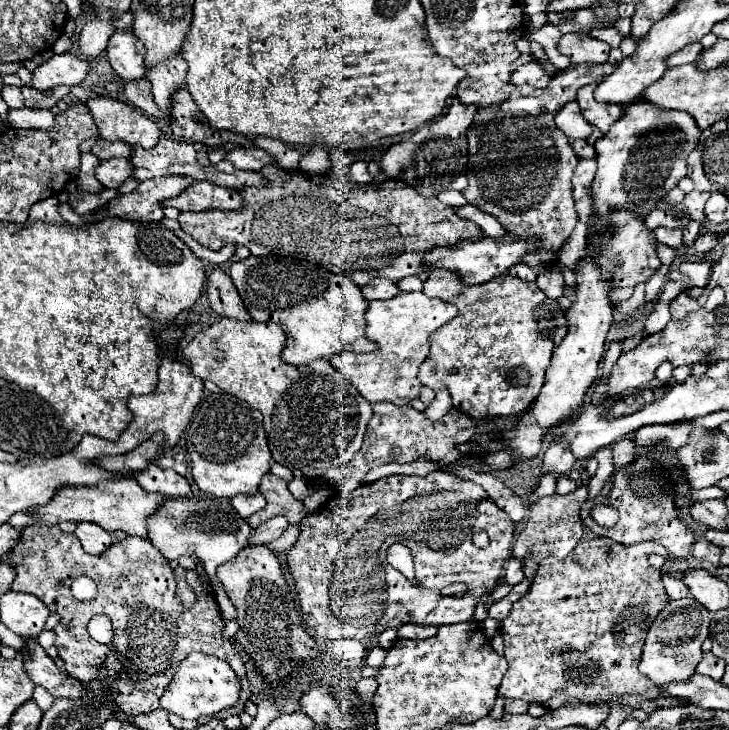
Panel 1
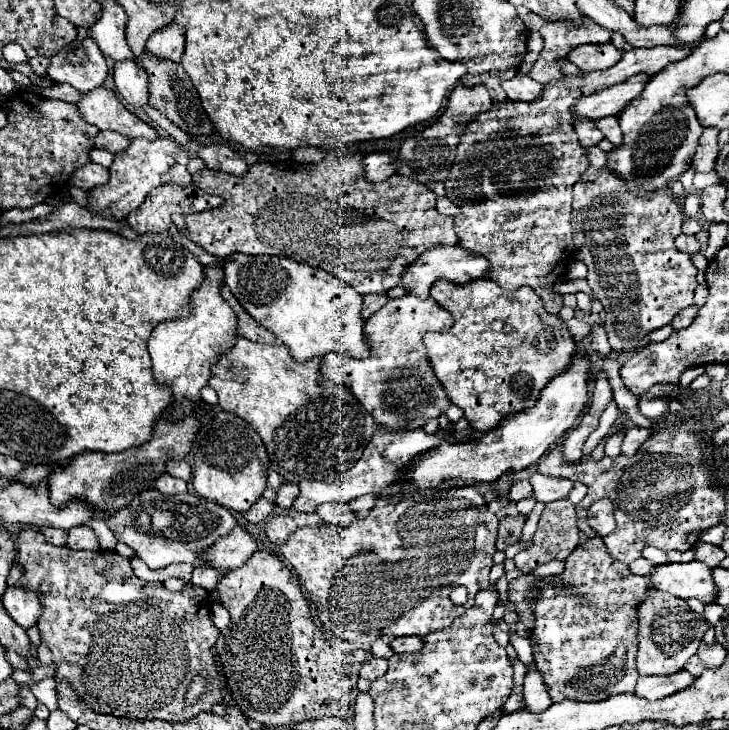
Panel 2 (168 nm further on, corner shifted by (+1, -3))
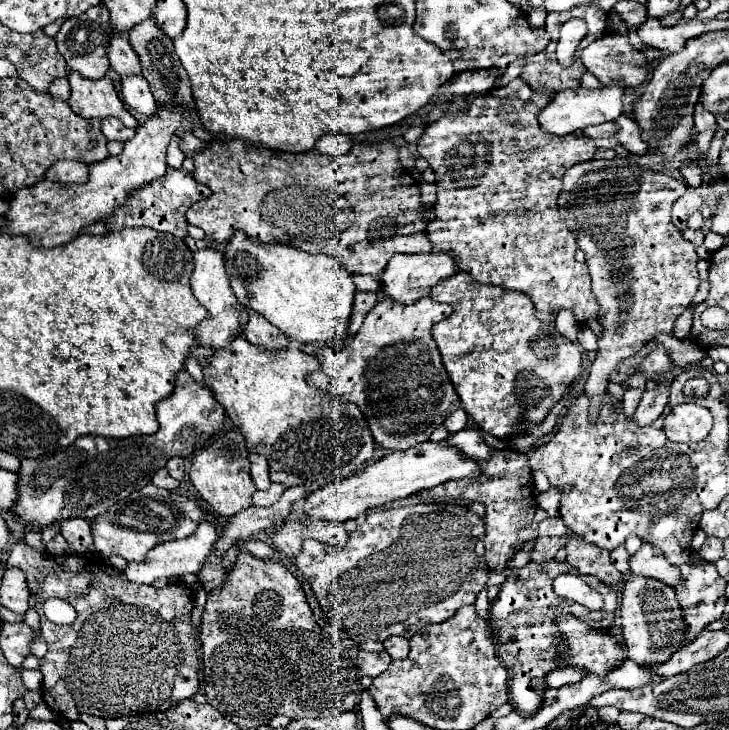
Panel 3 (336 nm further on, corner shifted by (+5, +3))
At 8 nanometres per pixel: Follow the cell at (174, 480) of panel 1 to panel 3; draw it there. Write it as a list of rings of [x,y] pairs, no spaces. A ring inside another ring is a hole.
[[[160,468],[160,470],[154,474],[152,484],[160,486],[160,488],[166,488],[166,490],[174,490],[180,482],[178,482],[178,480],[174,480],[174,478],[168,474],[168,470],[166,470],[166,468]]]

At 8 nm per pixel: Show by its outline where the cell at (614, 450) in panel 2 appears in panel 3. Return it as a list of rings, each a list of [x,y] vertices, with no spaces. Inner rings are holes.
[[[628,388],[623,395],[623,409],[624,414],[630,418],[636,411],[636,406],[642,398],[642,390],[639,388]]]

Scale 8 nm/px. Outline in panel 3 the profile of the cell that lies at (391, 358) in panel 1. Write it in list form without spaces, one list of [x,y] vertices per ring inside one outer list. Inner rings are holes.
[[[390,298],[380,300],[366,316],[362,328],[356,336],[344,344],[344,348],[324,346],[316,352],[320,368],[308,376],[308,382],[332,396],[342,396],[354,402],[364,412],[374,440],[388,450],[408,450],[420,442],[426,442],[432,430],[444,422],[444,418],[460,406],[460,398],[442,366],[436,342],[430,336],[432,324],[448,318],[452,314],[450,304],[438,304],[432,298],[422,298],[412,306],[392,302]]]

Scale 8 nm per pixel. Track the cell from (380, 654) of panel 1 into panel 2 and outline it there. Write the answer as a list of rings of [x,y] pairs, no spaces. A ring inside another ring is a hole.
[[[368,658],[362,668],[360,668],[360,678],[366,678],[366,680],[376,680],[380,676],[384,676],[388,670],[388,660],[384,658]]]

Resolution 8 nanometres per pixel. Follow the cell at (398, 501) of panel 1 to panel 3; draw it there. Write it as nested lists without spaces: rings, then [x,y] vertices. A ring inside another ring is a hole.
[[[440,502],[440,504],[442,504],[442,510],[430,512],[430,514],[422,514],[422,516],[410,516],[410,510],[412,510],[410,506],[374,510],[374,512],[370,512],[366,516],[366,522],[362,526],[358,526],[354,532],[348,534],[348,544],[346,544],[344,550],[336,550],[332,546],[324,546],[322,542],[316,542],[316,540],[304,540],[304,546],[302,546],[300,554],[294,558],[298,570],[308,578],[308,582],[310,582],[310,586],[312,586],[316,598],[318,598],[318,604],[320,604],[322,612],[334,624],[342,624],[342,628],[348,632],[348,636],[354,638],[358,644],[366,642],[366,640],[380,640],[380,642],[384,642],[392,634],[404,636],[404,638],[412,638],[424,626],[438,624],[438,622],[444,622],[444,620],[452,618],[460,606],[474,604],[478,592],[484,588],[484,584],[488,580],[488,566],[484,562],[484,544],[482,544],[484,542],[484,520],[478,514],[470,512],[468,506],[454,504],[454,502]],[[444,530],[448,530],[448,532],[444,532]],[[444,534],[448,534],[450,538],[444,540]]]

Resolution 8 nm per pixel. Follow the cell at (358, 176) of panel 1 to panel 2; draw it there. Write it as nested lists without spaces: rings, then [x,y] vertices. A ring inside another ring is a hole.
[[[384,152],[368,154],[368,156],[364,158],[366,178],[372,180],[372,182],[382,182],[382,180],[390,178],[390,176],[398,170],[396,160],[398,160],[398,158],[390,156],[390,154],[384,154]]]

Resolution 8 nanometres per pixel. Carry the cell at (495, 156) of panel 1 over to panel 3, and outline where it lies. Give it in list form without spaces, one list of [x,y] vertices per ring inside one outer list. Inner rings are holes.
[[[534,92],[530,100],[518,100],[518,98],[496,98],[492,94],[486,96],[476,96],[468,102],[466,110],[460,112],[448,112],[446,116],[442,116],[440,120],[436,120],[434,124],[430,124],[418,144],[418,154],[424,156],[430,164],[430,168],[436,172],[436,186],[438,186],[438,200],[434,204],[436,210],[436,220],[432,224],[428,224],[428,234],[430,234],[430,242],[432,242],[432,250],[448,250],[456,256],[456,266],[468,274],[472,274],[478,282],[482,284],[494,284],[494,286],[502,286],[508,290],[518,290],[524,292],[532,298],[536,310],[540,312],[554,312],[556,308],[570,308],[576,316],[578,322],[586,322],[588,318],[596,318],[598,316],[598,302],[590,290],[590,274],[584,262],[576,262],[574,260],[574,250],[576,246],[576,236],[564,226],[564,222],[560,220],[558,214],[558,196],[562,190],[562,180],[564,180],[564,172],[568,168],[572,168],[574,164],[592,160],[594,152],[596,152],[595,142],[592,138],[586,138],[581,130],[566,136],[552,136],[552,134],[544,134],[544,130],[540,130],[540,126],[536,126],[536,114],[540,114],[540,110],[546,107],[546,104],[554,98],[554,92]]]

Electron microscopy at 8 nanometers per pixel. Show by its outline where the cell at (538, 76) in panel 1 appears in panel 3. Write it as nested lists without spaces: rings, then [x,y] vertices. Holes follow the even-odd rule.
[[[514,78],[506,86],[494,88],[490,94],[500,96],[500,98],[520,98],[520,100],[528,100],[532,96],[532,88],[522,78]]]

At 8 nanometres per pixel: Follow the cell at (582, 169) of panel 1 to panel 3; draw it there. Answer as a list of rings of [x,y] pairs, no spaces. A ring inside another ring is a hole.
[[[622,156],[614,160],[590,160],[574,166],[572,172],[574,182],[570,182],[570,186],[574,190],[562,192],[558,206],[560,218],[564,220],[566,228],[574,232],[578,248],[586,254],[586,264],[592,276],[592,292],[600,304],[598,322],[602,326],[602,332],[598,334],[598,356],[584,384],[584,394],[590,400],[588,422],[596,422],[596,418],[600,418],[600,406],[604,406],[610,376],[618,362],[640,352],[640,348],[646,342],[654,340],[658,332],[672,334],[674,320],[692,302],[692,296],[696,294],[700,284],[696,270],[698,254],[694,252],[694,246],[680,236],[680,230],[672,224],[670,218],[672,204],[688,188],[684,180],[670,178],[664,172],[646,170]]]

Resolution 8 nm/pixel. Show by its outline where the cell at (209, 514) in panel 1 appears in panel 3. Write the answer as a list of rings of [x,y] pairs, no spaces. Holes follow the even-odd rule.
[[[148,484],[130,498],[116,502],[106,514],[96,516],[90,528],[92,528],[96,552],[100,552],[104,558],[118,554],[124,556],[128,562],[130,560],[144,562],[148,550],[152,550],[160,542],[170,542],[190,536],[192,532],[196,532],[196,526],[204,520],[206,520],[206,512],[196,500]]]

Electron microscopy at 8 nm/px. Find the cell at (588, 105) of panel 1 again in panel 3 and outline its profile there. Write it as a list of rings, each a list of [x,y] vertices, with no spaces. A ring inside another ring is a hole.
[[[620,116],[616,118],[618,124],[618,132],[616,132],[616,140],[628,150],[628,152],[636,152],[636,154],[644,154],[646,152],[646,142],[640,138],[640,128],[636,126],[636,122],[628,116]]]

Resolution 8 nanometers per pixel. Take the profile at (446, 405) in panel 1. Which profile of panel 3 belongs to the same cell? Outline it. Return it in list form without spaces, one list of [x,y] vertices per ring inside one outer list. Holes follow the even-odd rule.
[[[458,408],[458,410],[454,410],[454,412],[444,420],[444,426],[448,428],[448,432],[458,432],[458,430],[464,430],[466,422],[468,422],[466,412],[464,412],[462,408]]]

